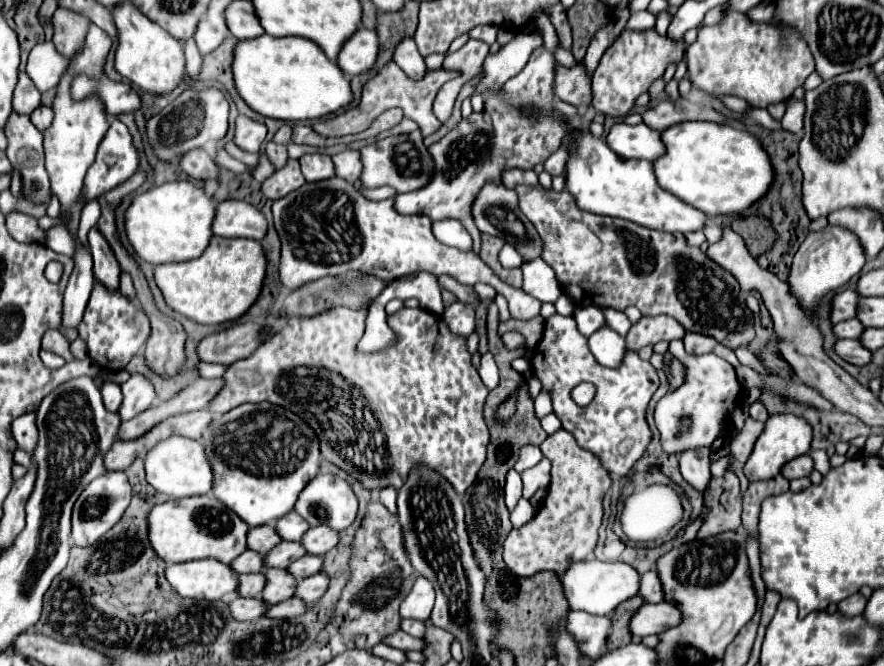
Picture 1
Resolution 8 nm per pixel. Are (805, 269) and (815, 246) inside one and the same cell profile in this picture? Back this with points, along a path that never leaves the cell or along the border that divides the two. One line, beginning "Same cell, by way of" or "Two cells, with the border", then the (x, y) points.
Same cell, by way of (803, 265)

